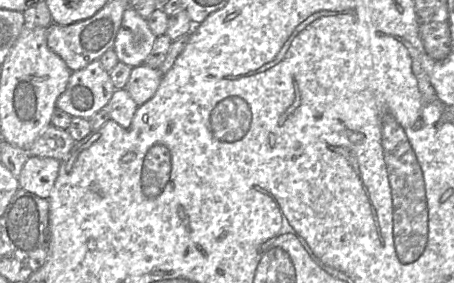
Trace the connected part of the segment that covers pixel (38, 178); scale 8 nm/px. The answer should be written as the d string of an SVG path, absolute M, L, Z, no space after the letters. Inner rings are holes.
M30 156L18 177L20 188L48 199L58 177L60 161L50 157Z

